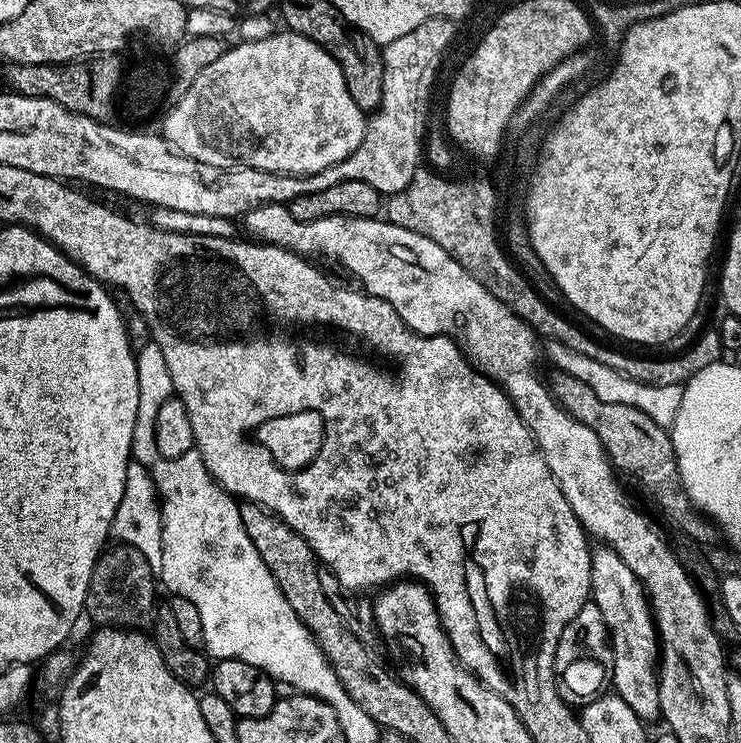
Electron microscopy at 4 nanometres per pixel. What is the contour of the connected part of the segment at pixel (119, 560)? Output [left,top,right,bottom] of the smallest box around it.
[84,542,158,626]

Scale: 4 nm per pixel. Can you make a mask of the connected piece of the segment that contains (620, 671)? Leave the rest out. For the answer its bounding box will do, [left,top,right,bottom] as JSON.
[591,547,660,722]

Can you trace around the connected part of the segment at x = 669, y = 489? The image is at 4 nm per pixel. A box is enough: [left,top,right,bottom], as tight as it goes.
[550,370,722,546]

